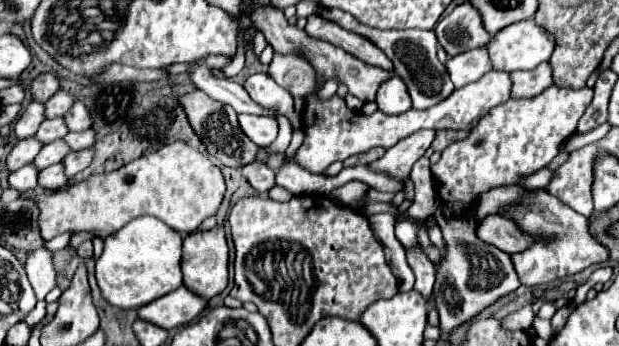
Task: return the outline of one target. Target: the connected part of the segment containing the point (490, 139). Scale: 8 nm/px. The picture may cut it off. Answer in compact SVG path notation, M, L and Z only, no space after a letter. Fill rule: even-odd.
M552 85L536 97L508 99L506 103L494 107L494 111L486 113L478 125L470 129L466 139L446 147L440 161L432 165L440 199L446 203L462 201L472 205L472 201L484 191L500 185L516 185L522 175L548 165L558 155L560 143L576 131L578 119L590 105L592 95L592 87L574 91Z

